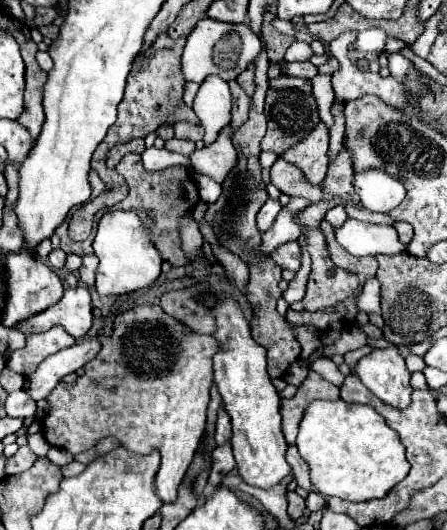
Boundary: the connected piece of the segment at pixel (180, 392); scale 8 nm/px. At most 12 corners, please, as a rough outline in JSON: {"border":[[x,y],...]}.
{"border":[[159,305],[115,317],[43,437],[159,451],[177,497],[205,431],[217,341]]}

